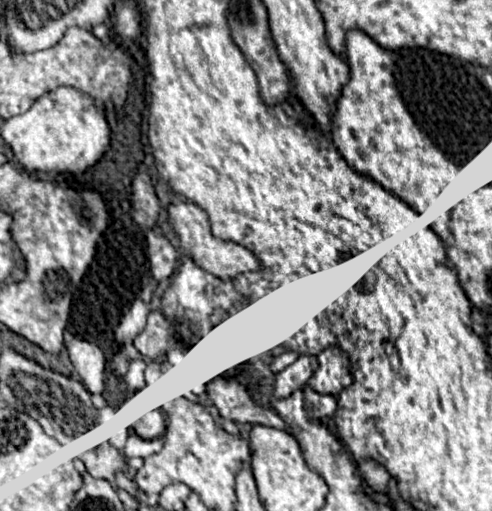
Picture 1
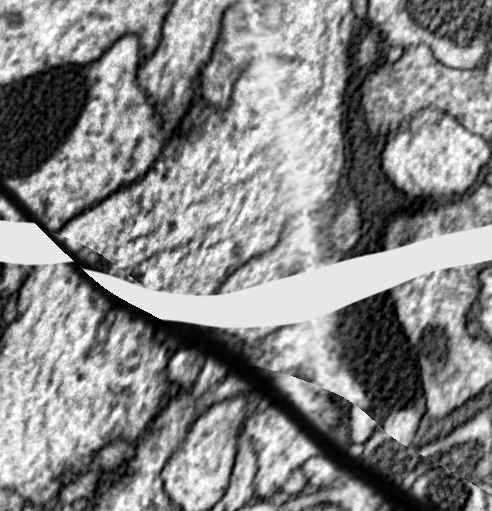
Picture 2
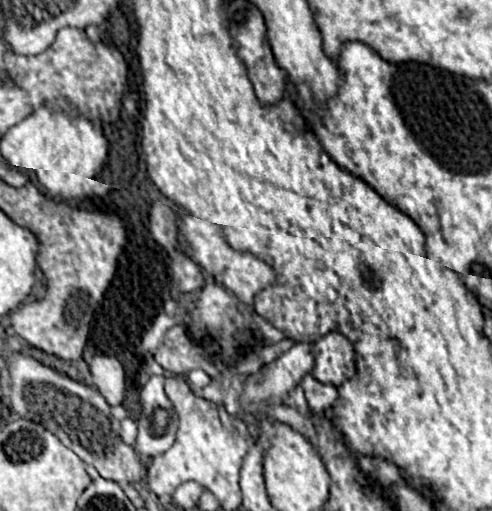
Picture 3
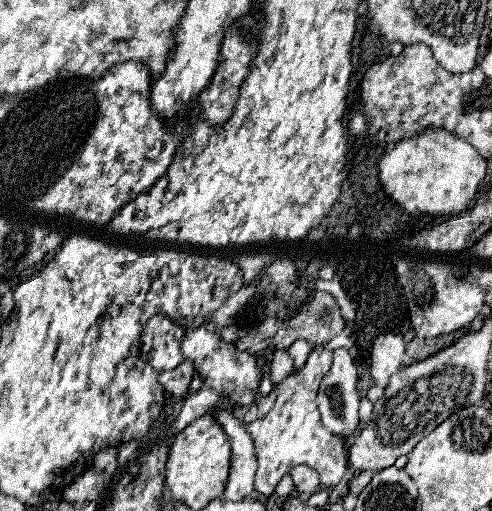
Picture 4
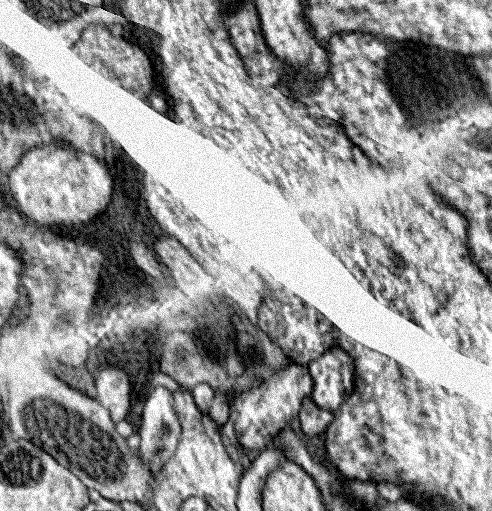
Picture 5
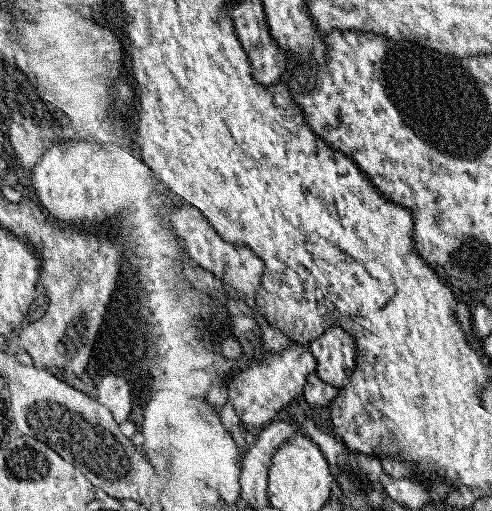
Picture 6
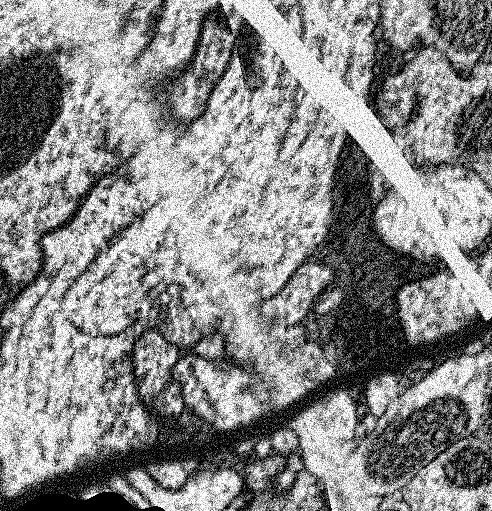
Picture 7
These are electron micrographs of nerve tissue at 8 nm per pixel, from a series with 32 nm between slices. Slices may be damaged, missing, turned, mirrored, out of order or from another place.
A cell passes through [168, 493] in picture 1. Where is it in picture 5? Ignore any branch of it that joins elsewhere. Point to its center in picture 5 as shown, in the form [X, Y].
[193, 510]

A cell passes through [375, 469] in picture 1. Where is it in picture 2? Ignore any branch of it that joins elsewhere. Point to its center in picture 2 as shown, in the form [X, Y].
[111, 456]

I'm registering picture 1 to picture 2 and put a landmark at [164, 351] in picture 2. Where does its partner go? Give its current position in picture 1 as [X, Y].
[341, 394]

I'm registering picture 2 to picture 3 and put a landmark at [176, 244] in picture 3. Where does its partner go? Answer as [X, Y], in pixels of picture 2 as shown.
[331, 252]

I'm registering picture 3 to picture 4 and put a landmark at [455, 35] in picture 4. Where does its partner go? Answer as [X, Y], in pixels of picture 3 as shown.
[32, 18]

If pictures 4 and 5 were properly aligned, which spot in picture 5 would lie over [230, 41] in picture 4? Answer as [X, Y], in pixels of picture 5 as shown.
[249, 14]

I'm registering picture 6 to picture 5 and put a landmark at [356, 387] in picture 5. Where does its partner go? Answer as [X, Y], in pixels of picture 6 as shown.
[358, 365]

